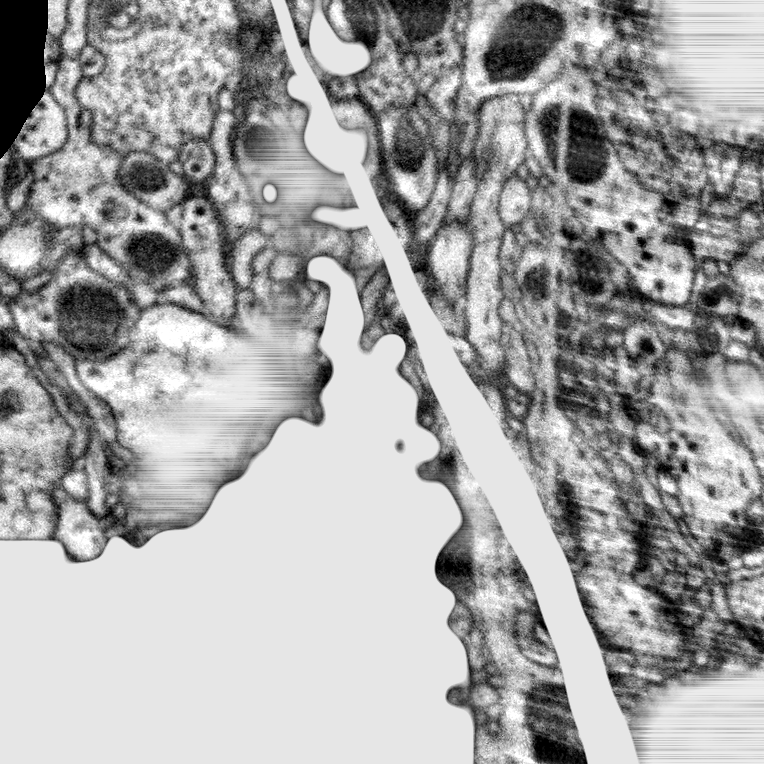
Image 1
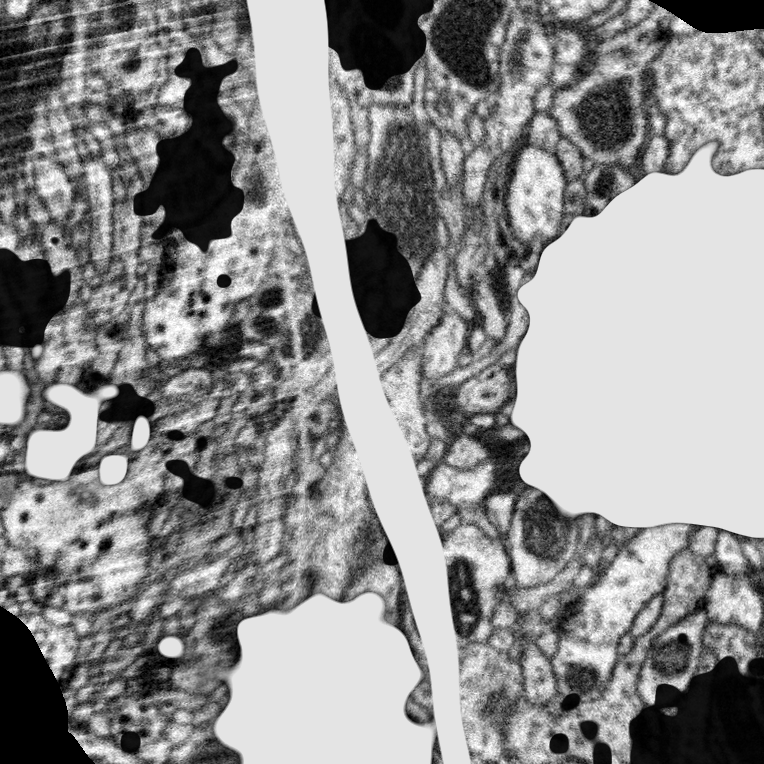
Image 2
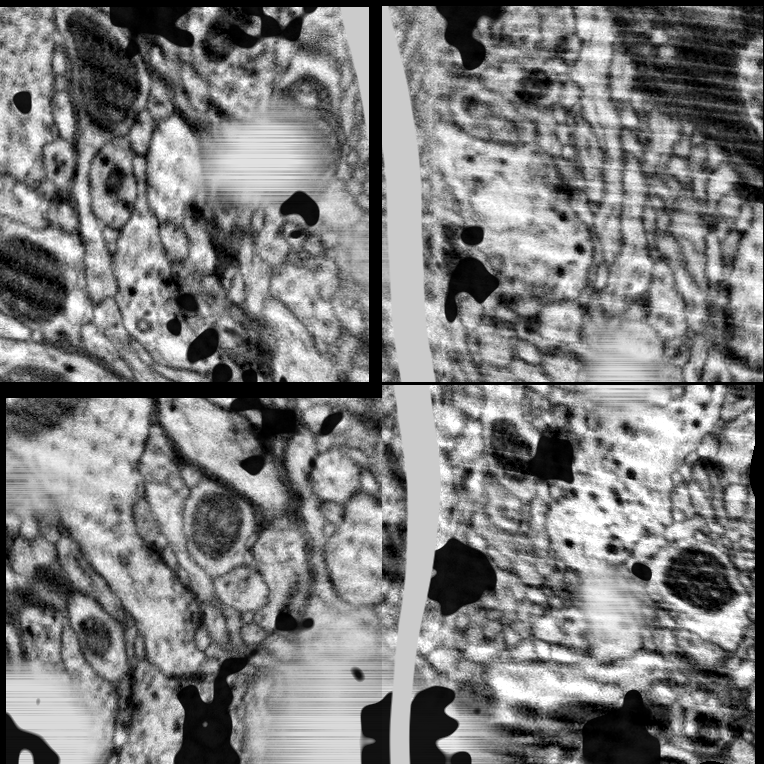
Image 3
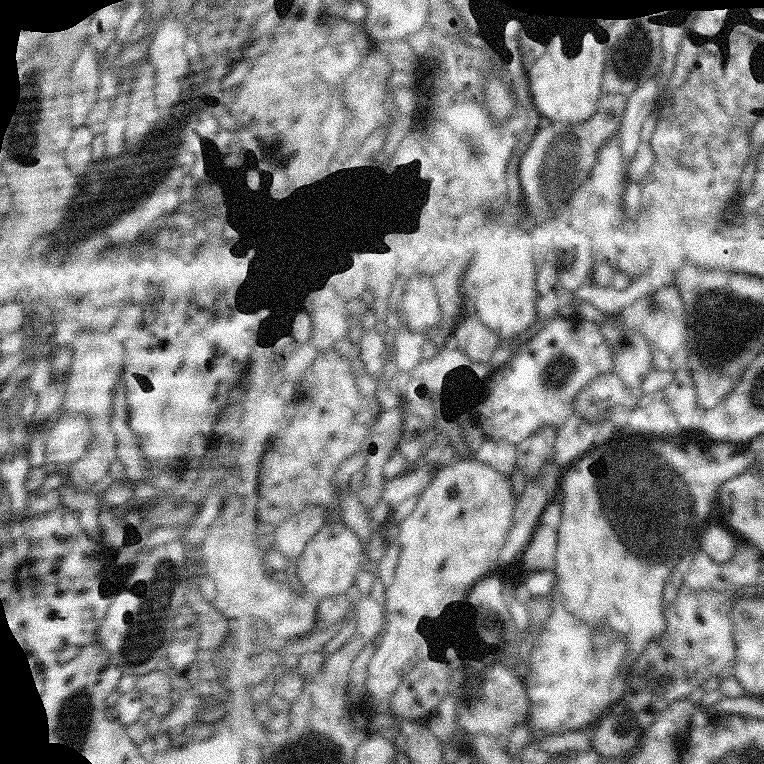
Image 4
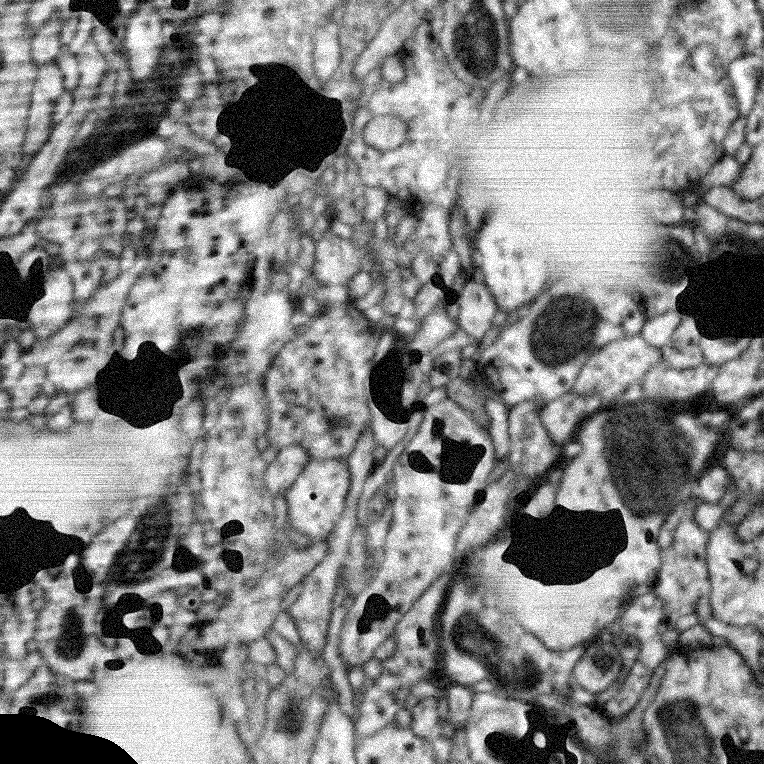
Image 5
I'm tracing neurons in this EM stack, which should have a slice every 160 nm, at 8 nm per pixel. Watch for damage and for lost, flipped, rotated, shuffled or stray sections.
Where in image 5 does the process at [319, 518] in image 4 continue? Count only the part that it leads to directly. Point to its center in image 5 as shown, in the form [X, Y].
[287, 464]

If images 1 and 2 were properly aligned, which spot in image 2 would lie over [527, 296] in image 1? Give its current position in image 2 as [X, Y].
[319, 335]

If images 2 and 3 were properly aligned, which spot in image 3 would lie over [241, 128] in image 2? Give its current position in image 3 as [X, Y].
[454, 85]

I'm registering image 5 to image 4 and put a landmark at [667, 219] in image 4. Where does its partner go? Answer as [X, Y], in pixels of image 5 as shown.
[654, 156]

